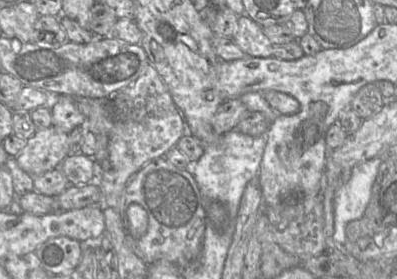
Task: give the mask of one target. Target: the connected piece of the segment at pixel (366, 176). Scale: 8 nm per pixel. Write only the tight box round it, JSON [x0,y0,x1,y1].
[333,158,381,248]

